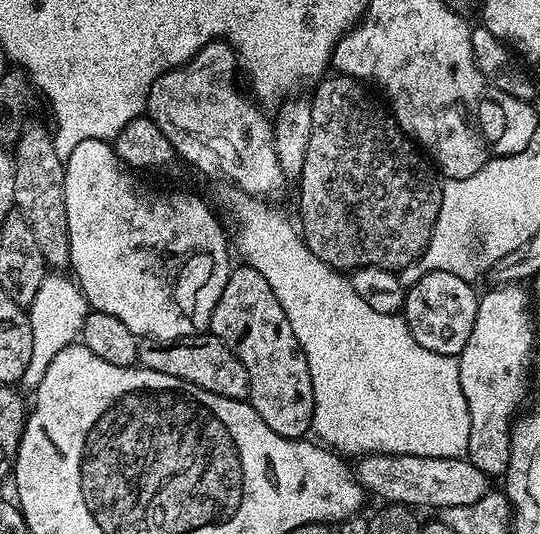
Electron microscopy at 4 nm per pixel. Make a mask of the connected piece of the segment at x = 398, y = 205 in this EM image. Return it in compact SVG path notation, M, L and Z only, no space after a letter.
M326 76L320 82L322 85L311 93L311 139L307 139L303 171L299 178L299 232L305 239L306 248L334 271L352 271L362 269L364 265L400 271L425 252L439 215L441 185L433 178L434 170L419 152L418 146L406 137L384 108L381 110L369 98L365 90L368 88L355 77L332 76Z

